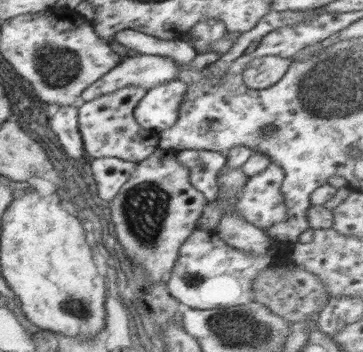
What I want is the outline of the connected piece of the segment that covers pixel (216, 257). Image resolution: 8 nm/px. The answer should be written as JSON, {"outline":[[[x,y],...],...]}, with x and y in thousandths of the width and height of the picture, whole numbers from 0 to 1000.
{"outline":[[[540,653],[496,699],[493,730],[479,761],[463,778],[455,813],[466,835],[485,847],[504,875],[540,881],[584,881],[598,872],[634,878],[642,869],[669,869],[700,855],[697,801],[705,776],[730,759],[722,756],[722,724],[700,719],[672,719],[606,676],[590,653]]]}

